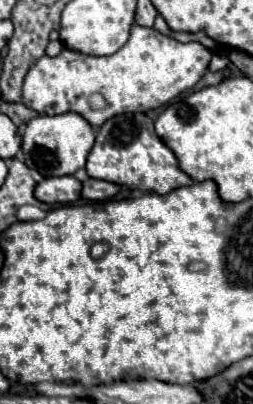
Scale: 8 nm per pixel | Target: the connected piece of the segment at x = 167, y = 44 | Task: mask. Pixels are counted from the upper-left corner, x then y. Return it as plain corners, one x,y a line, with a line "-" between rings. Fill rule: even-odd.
138,24
132,26
130,32
130,40
112,56
106,58
98,58
98,56
88,56
88,54
80,54
74,50
64,48
58,56
50,58
50,56
42,56
26,74
24,78
24,92
22,92
22,102
36,110
38,114
66,114
66,112
76,112
82,118
86,118
92,126
100,128
108,118
116,116
116,114
136,114
136,112
148,112
154,108
164,106
166,102
170,102
172,98
176,98
180,92
190,90
206,72
208,62
212,58
212,52
208,48
204,48
198,42
188,42
182,44
170,36
160,34
154,28
142,28
-
98,94
102,98
100,108
92,108
90,98

